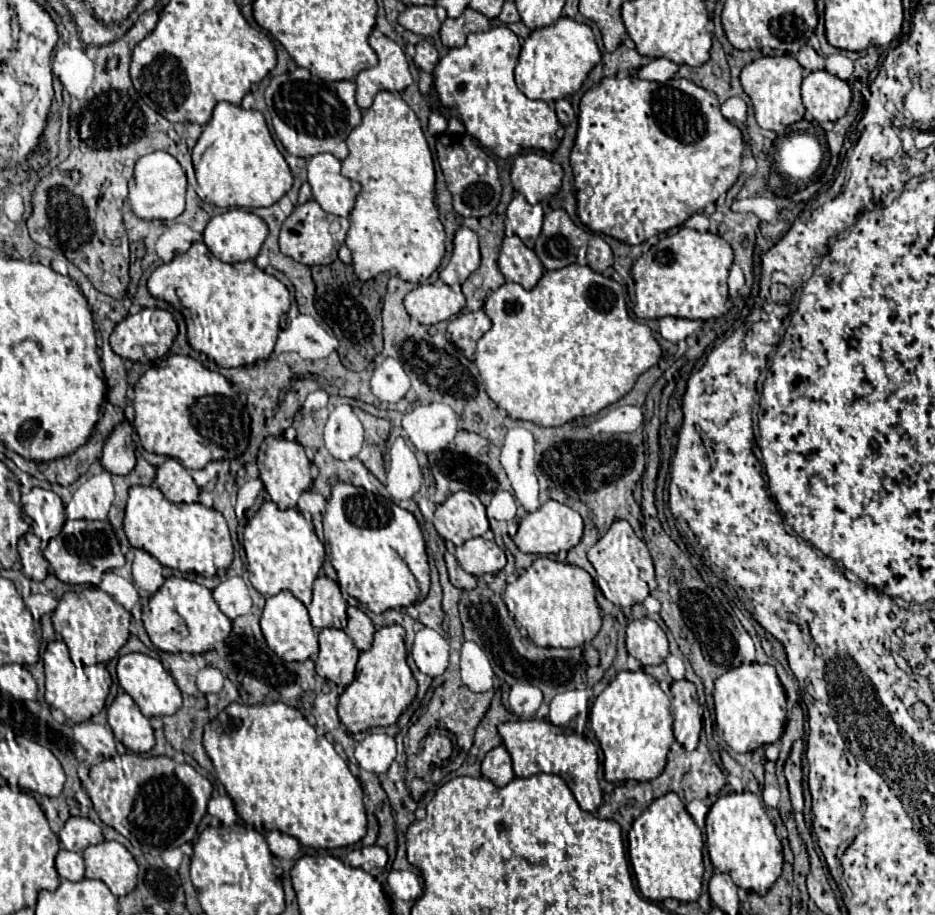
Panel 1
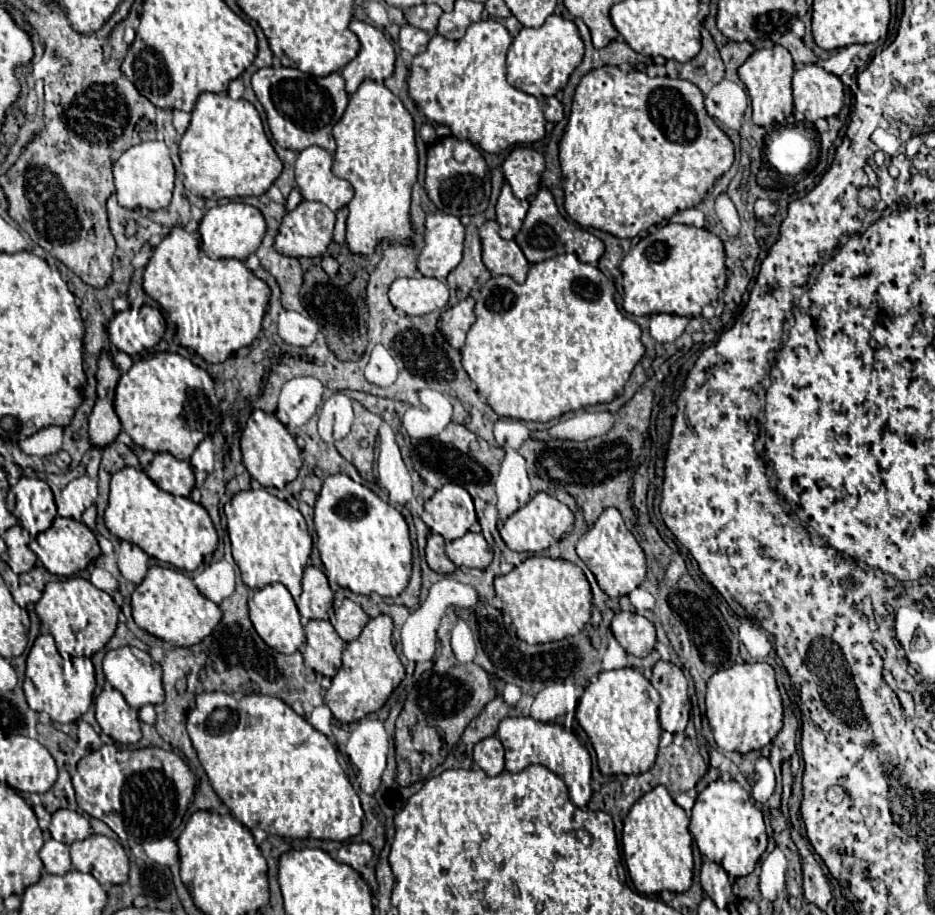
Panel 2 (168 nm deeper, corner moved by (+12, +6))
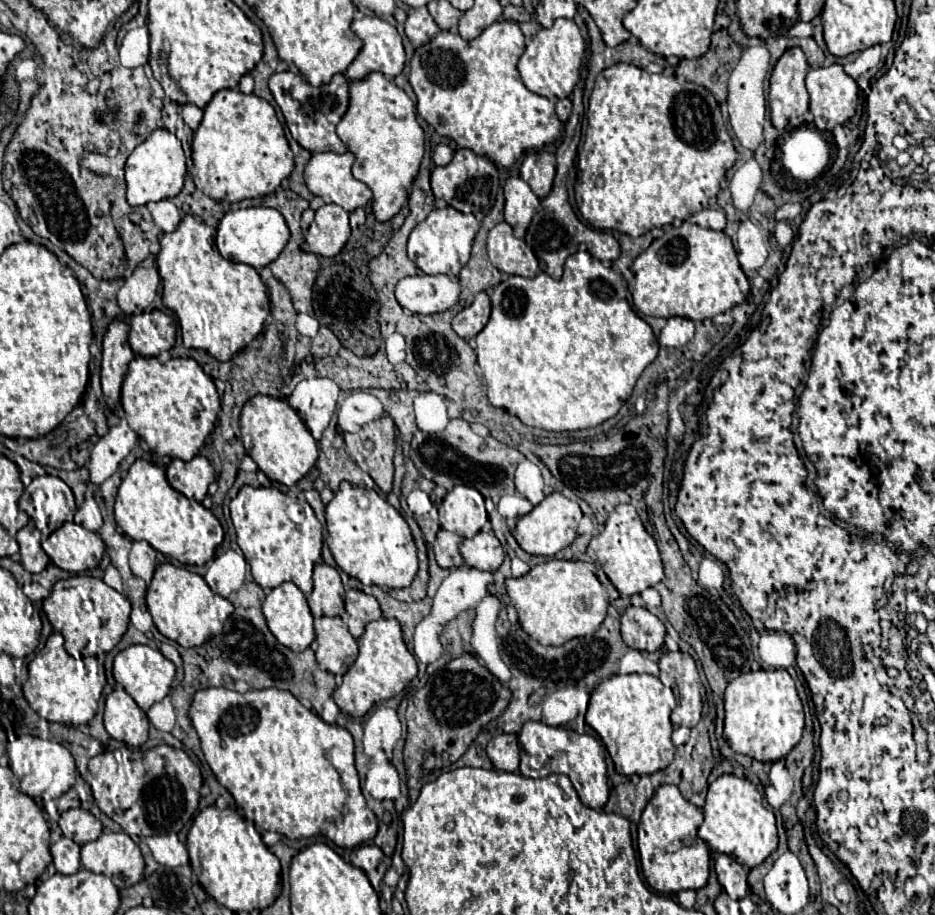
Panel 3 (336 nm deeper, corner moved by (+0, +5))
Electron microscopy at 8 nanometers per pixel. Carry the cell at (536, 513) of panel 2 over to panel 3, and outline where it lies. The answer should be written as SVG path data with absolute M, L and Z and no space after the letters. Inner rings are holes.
M552 493L518 521L516 531L514 531L514 539L530 555L552 557L576 539L576 529L578 529L580 519L582 519L582 511L580 511L578 503L566 499L562 493Z

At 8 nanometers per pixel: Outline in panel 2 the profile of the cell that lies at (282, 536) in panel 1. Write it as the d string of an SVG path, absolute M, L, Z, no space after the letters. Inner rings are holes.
M258 488L240 490L234 494L224 506L224 514L228 522L232 556L240 568L244 584L252 590L260 590L268 584L280 582L294 598L298 598L302 590L302 572L312 550L312 538L300 510L292 508L286 500L272 496L264 488Z

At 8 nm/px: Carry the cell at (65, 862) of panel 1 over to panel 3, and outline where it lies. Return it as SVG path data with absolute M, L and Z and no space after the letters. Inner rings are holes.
M60 837L52 847L50 853L54 857L54 867L62 875L74 875L80 871L80 845L68 837Z

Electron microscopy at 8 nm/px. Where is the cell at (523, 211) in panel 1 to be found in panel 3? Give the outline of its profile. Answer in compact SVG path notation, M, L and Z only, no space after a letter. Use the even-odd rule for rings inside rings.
M520 177L506 179L504 197L506 197L504 221L514 229L514 235L518 239L522 239L536 209L538 209L538 205L540 205L540 201L532 193L528 183L524 183Z

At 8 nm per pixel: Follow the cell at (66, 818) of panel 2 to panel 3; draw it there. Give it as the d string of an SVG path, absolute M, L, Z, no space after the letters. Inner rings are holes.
M68 809L60 817L60 829L64 837L76 841L78 845L84 845L88 841L96 841L102 833L102 823L84 809Z

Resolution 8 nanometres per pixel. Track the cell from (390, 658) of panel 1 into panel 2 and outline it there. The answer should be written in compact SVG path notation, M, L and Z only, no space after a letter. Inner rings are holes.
M380 614L368 620L356 640L348 642L342 656L342 666L332 678L330 688L324 692L324 702L328 704L338 722L358 722L364 716L376 712L380 706L384 706L384 702L388 700L392 690L402 682L402 678L404 666L392 644L392 618Z

